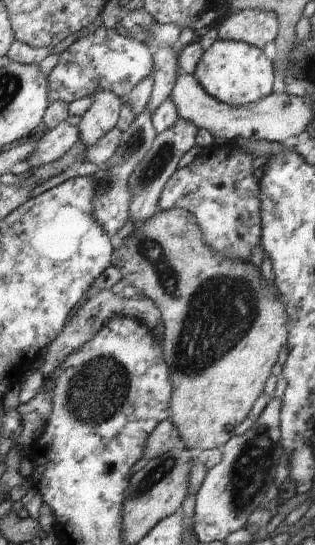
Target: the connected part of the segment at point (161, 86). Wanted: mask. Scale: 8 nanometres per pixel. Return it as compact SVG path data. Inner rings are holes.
M169 46L149 48L149 52L153 58L153 72L151 72L153 90L151 90L151 98L145 106L145 112L153 114L153 110L171 96L171 90L175 88L175 80L177 80L175 74L179 70L179 64Z

